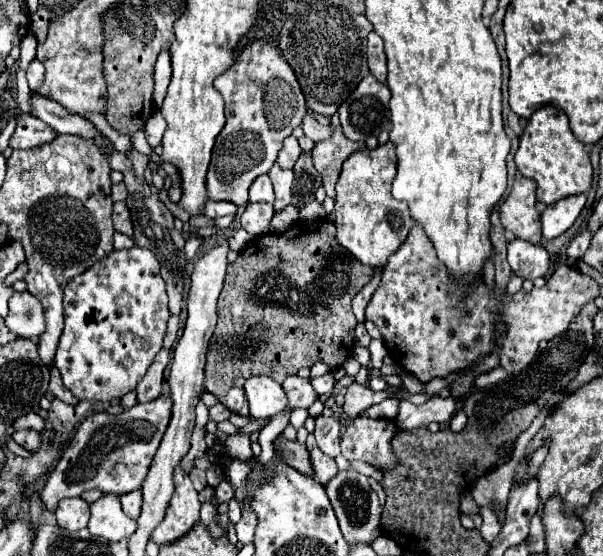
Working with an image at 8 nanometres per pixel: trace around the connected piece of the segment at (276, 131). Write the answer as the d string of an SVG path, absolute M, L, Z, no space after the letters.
M264 38L244 46L238 52L234 64L214 80L214 88L224 98L226 124L212 150L212 162L206 180L208 198L246 206L252 182L260 174L270 172L284 138L288 138L308 114L306 98L300 90L294 70L280 54L278 40Z

